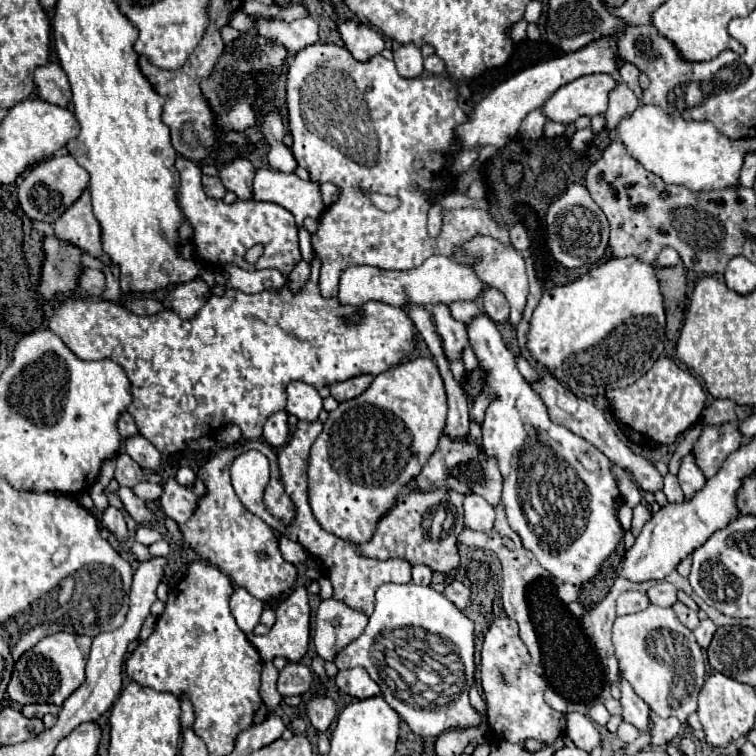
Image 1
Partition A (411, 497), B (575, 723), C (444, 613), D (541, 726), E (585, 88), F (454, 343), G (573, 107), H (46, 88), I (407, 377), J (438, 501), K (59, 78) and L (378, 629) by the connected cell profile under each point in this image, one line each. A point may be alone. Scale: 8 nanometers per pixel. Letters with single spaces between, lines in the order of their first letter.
A J
B
C L
D
E G
F
H K
I

